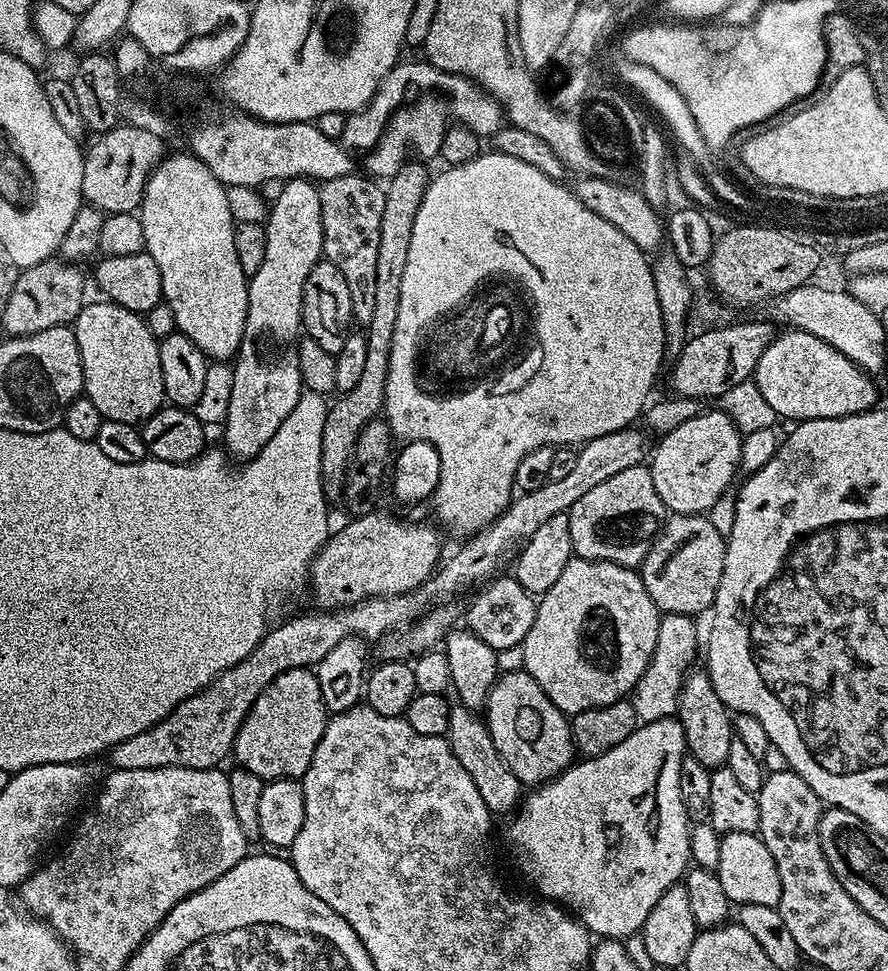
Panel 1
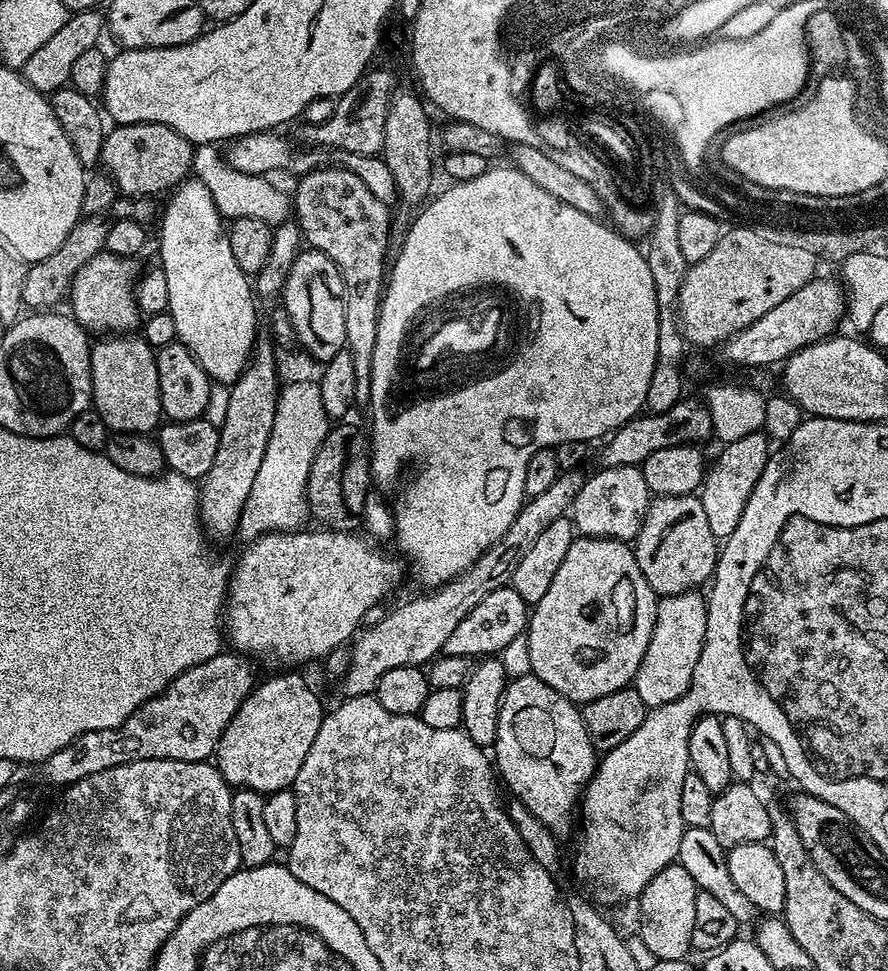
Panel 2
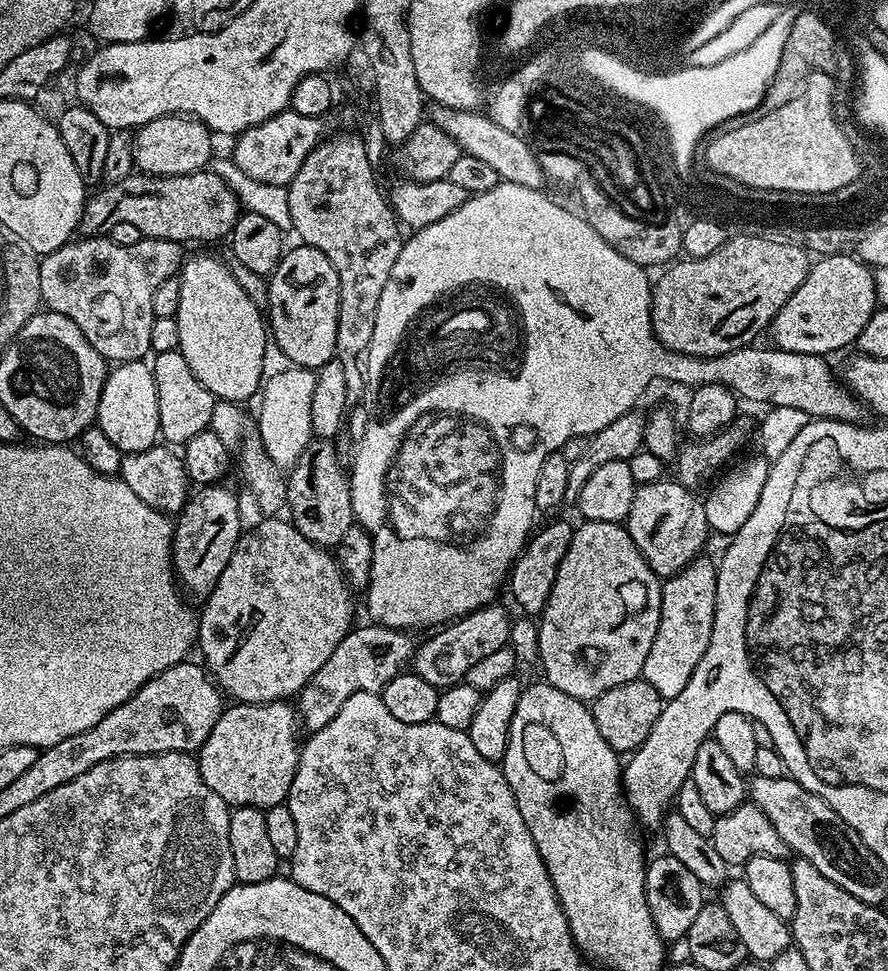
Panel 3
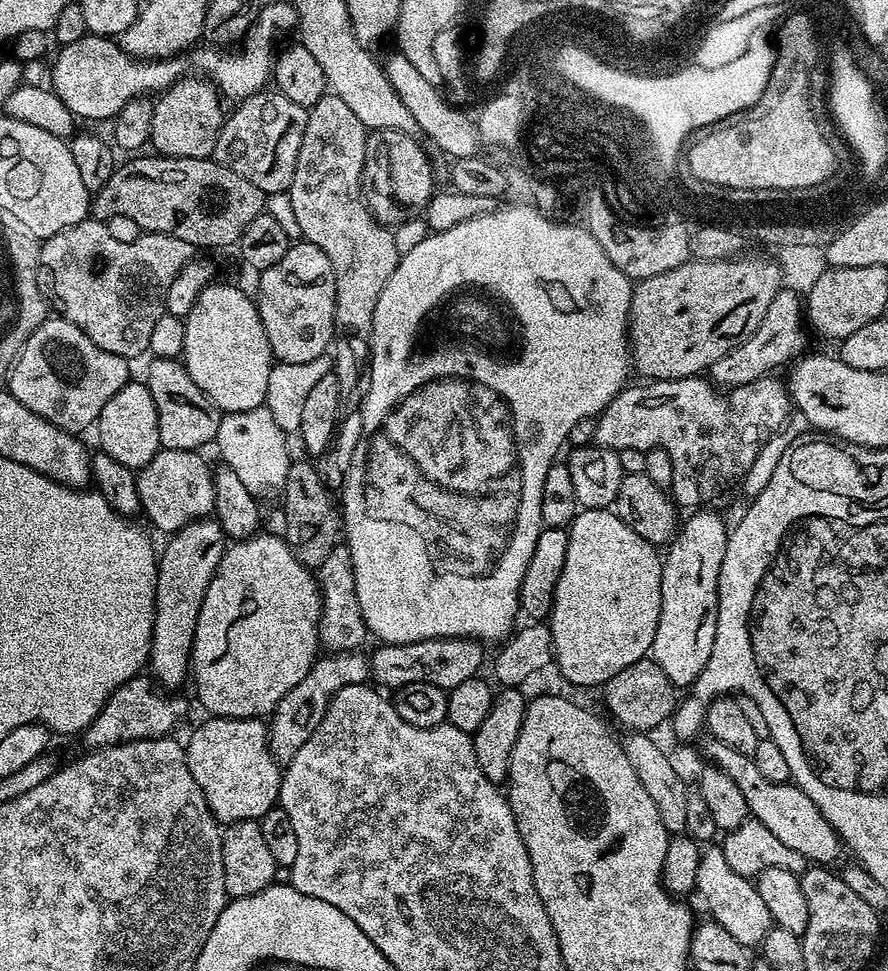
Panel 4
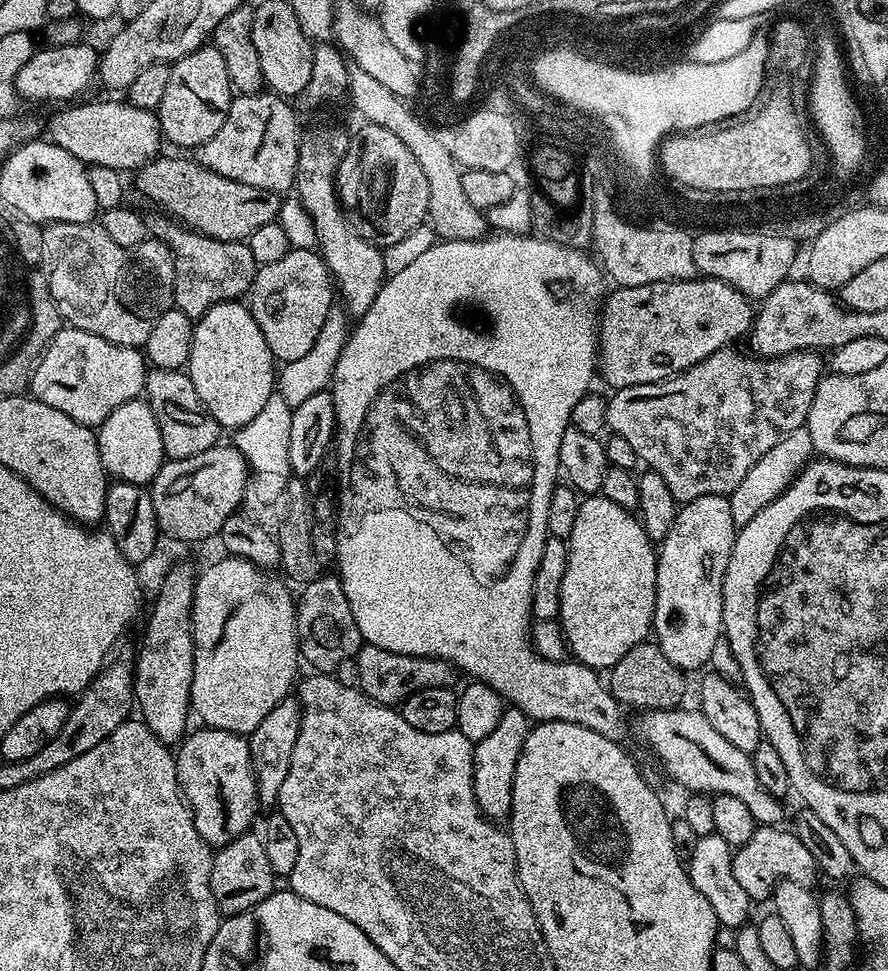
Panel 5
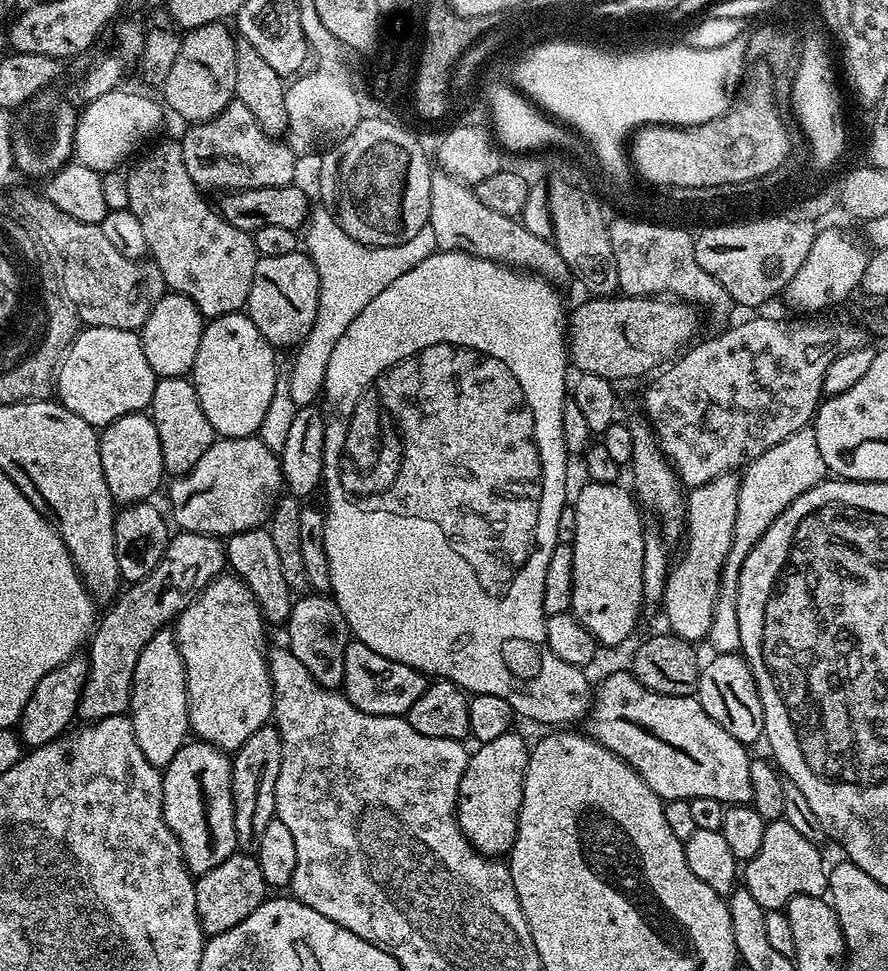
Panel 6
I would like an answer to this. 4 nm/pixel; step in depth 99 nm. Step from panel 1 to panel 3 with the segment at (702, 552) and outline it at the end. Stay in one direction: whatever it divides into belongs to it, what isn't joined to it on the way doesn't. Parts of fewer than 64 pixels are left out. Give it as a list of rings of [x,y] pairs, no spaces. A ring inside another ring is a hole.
[[[661,478],[658,482],[639,485],[634,502],[630,502],[626,527],[650,570],[661,578],[676,576],[687,564],[692,563],[699,553],[696,551],[710,537],[703,499],[675,478]]]

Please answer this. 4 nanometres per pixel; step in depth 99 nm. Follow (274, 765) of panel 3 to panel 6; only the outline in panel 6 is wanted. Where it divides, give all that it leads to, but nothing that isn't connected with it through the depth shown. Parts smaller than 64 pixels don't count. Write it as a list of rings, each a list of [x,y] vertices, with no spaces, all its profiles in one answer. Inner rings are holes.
[[[196,738],[180,747],[178,754],[174,754],[163,768],[162,775],[162,810],[166,826],[170,826],[182,846],[188,871],[193,877],[202,877],[237,851],[229,753]]]

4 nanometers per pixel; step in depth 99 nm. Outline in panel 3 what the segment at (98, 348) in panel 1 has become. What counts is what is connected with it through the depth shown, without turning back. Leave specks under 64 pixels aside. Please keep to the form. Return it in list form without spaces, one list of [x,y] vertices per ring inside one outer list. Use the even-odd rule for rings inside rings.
[[[126,360],[109,371],[98,402],[96,424],[125,454],[157,447],[161,439],[158,426],[158,390],[152,377],[151,363],[144,360]]]

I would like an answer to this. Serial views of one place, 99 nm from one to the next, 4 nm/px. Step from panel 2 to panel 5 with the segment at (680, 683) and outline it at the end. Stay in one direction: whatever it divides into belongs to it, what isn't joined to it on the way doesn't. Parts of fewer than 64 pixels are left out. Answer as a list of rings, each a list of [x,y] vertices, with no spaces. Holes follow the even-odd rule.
[[[706,494],[683,505],[669,533],[659,541],[652,632],[662,654],[685,673],[709,663],[711,650],[724,631],[722,590],[737,531],[728,496]]]

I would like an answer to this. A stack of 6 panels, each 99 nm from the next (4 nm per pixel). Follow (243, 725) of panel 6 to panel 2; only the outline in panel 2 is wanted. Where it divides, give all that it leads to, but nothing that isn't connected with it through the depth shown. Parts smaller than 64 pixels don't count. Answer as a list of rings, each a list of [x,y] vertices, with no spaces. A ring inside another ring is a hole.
[[[308,531],[266,532],[247,545],[248,549],[231,569],[228,599],[222,612],[222,628],[227,643],[229,640],[233,644],[229,645],[237,653],[286,664],[282,666],[300,666],[296,664],[308,664],[311,660],[323,661],[332,651],[343,649],[357,635],[358,629],[369,619],[368,611],[395,586],[400,576],[399,562],[371,548],[363,535]]]

